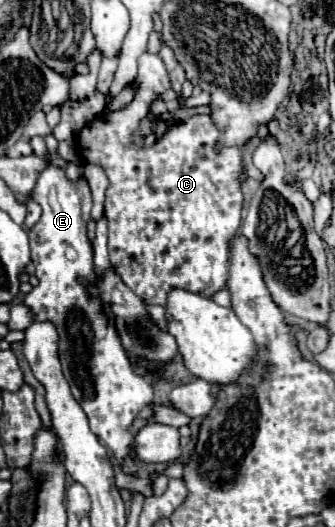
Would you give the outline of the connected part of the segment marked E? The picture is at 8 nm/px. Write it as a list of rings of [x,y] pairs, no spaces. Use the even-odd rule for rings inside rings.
[[[48,163],[44,171],[40,173],[36,187],[32,191],[32,199],[40,203],[42,207],[42,217],[40,221],[30,229],[30,249],[32,249],[32,263],[36,265],[36,277],[38,277],[38,287],[34,287],[26,299],[24,305],[30,307],[36,315],[36,321],[52,321],[58,329],[60,341],[58,341],[58,351],[60,351],[60,363],[66,381],[72,387],[74,399],[80,403],[84,409],[90,429],[94,435],[102,439],[102,443],[112,451],[114,459],[122,465],[122,471],[128,475],[138,473],[138,465],[132,457],[134,451],[134,435],[130,433],[130,427],[136,419],[136,415],[154,401],[154,389],[150,381],[142,375],[136,375],[130,359],[126,357],[122,343],[118,339],[118,333],[114,333],[114,327],[110,327],[108,319],[102,313],[102,303],[98,299],[92,299],[84,287],[78,283],[78,277],[84,277],[88,281],[94,281],[94,269],[92,269],[92,245],[86,237],[86,223],[90,219],[90,209],[92,209],[92,199],[90,199],[90,187],[86,179],[78,179],[76,183],[68,183],[64,169],[56,167],[54,163]]]

